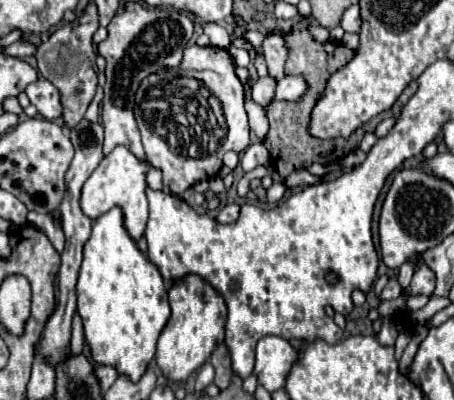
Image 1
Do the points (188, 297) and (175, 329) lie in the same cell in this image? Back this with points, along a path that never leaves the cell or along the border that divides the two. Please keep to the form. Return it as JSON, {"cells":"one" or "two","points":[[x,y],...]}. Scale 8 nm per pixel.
{"cells":"one","points":[[193,312],[181,331]]}

